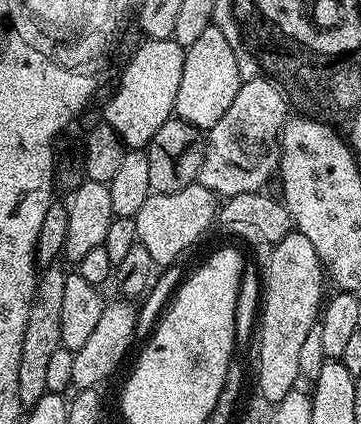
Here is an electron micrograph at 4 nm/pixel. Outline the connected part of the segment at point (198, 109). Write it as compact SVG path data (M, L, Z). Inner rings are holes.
M211 25L200 33L199 39L192 41L192 45L185 48L184 73L180 73L180 90L176 92L174 115L188 125L209 129L224 117L228 105L240 93L243 85L240 65L236 65L236 53L232 45L224 38L220 29Z

